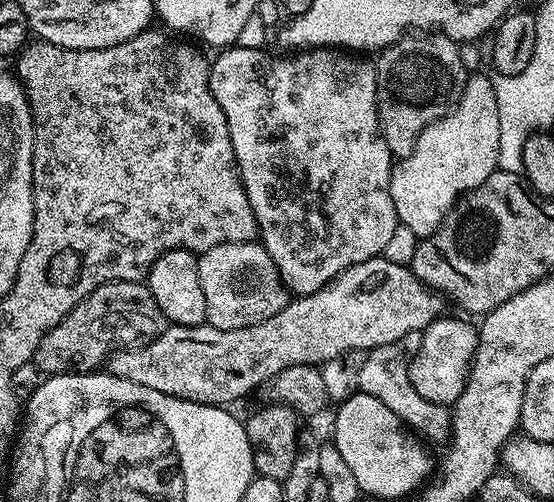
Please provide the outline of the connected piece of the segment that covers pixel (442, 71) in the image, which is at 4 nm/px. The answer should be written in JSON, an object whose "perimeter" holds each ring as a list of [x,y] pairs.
{"perimeter":[[[439,32],[405,36],[379,51],[377,58],[374,65],[380,133],[397,159],[406,158],[416,147],[420,133],[456,107],[470,74],[459,59],[457,43]]]}

